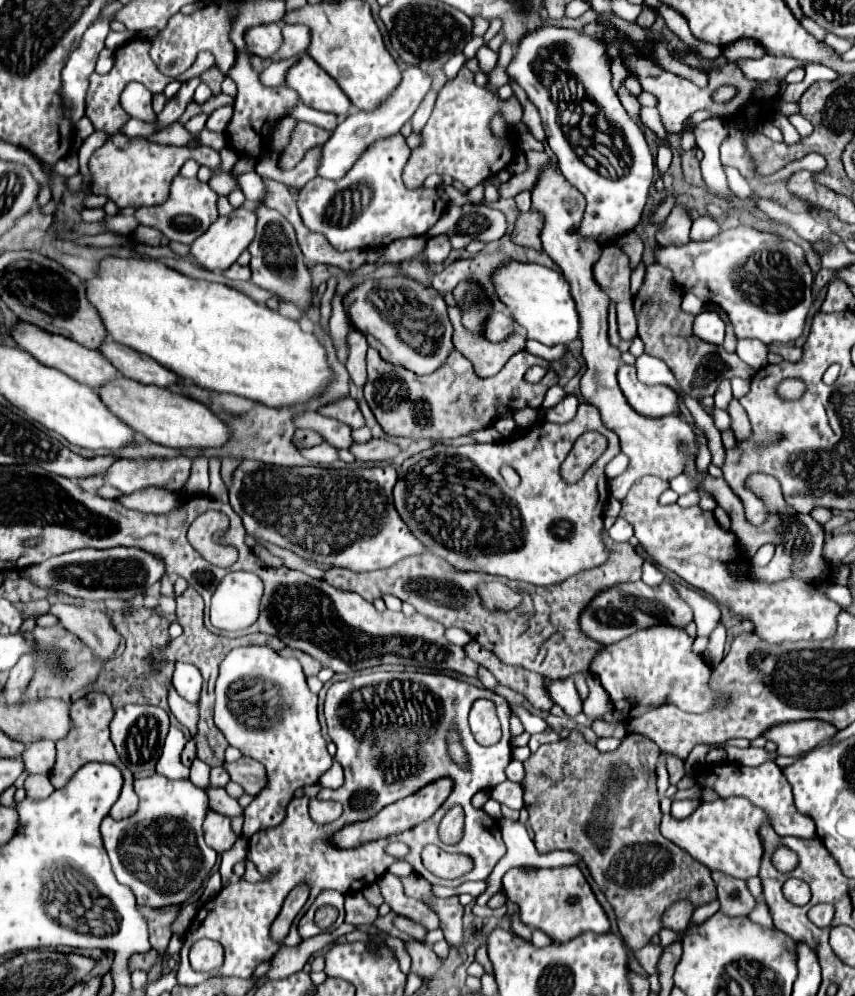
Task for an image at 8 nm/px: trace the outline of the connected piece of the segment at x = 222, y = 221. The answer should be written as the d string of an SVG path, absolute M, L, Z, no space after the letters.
M241 206L237 208L231 216L219 216L205 234L201 234L193 244L191 244L191 256L195 258L197 266L203 270L227 270L231 264L237 262L241 252L251 244L255 236L255 214L253 210Z

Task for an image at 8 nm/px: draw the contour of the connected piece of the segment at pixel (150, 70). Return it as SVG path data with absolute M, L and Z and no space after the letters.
M133 38L129 40L127 44L123 44L121 48L117 48L115 52L115 66L109 74L93 74L89 80L89 92L87 92L87 118L93 122L93 126L97 130L105 130L105 132L117 132L131 116L121 108L119 104L119 94L123 92L123 88L129 84L129 82L141 82L149 92L163 92L163 88L171 82L169 76L161 74L155 66L155 62L149 58L149 46L151 42L147 38Z

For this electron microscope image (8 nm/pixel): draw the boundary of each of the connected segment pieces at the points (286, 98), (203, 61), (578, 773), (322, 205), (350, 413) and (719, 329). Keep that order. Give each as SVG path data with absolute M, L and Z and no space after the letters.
M237 52L237 60L233 64L233 68L227 72L229 78L233 78L233 82L237 84L237 96L235 96L235 106L233 106L233 118L225 130L227 136L227 144L231 150L235 150L239 156L247 154L247 156L261 156L265 152L271 128L277 124L279 118L287 116L289 110L299 102L299 96L295 90L291 90L289 86L279 86L279 88L269 88L269 86L261 86L259 74L249 66L249 60L245 54Z
M201 52L201 54L197 56L195 64L193 64L187 72L183 72L181 76L177 76L177 80L179 80L179 82L187 82L187 80L191 80L191 78L198 77L211 68L214 62L214 56L211 56L209 52Z
M573 732L569 738L539 746L539 750L525 760L527 776L521 782L525 790L525 808L529 810L529 822L535 832L537 852L547 854L553 850L569 850L581 856L593 880L613 906L619 932L633 952L641 950L649 944L653 934L663 930L661 918L671 904L689 900L693 908L699 908L715 900L711 872L685 850L661 836L661 810L655 788L655 764L659 754L661 750L657 744L641 734L627 734L619 750L603 754L595 746L587 744L581 734Z
M395 134L393 138L375 142L369 150L365 150L365 154L359 158L359 162L355 162L353 170L349 170L349 174L345 174L345 178L341 180L323 180L323 178L313 178L311 182L307 182L303 186L303 190L297 196L297 206L303 218L303 224L311 230L311 232L319 232L323 234L333 248L337 250L353 250L353 248L361 248L361 250L369 250L369 248L383 248L387 244L391 244L397 238L409 238L409 236L423 236L425 230L429 230L429 226L433 226L443 210L445 204L439 200L439 214L435 210L437 204L437 192L433 188L407 188L403 184L403 168L409 160L411 148L407 146L405 138L401 134Z
M345 398L345 400L339 400L331 406L325 406L319 410L319 414L327 416L327 418L335 418L351 428L363 428L365 426L365 418L357 406L357 402L353 398Z
M703 310L701 314L695 316L693 332L695 332L695 336L699 336L705 342L723 344L723 320L713 310Z

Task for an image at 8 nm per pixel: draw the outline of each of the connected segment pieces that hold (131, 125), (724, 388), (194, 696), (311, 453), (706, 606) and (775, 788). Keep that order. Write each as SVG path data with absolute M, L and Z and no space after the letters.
M131 118L119 132L125 134L125 136L131 136L131 138L137 138L137 136L149 136L149 134L153 134L153 126L155 126L155 124L147 124L147 122L143 122L143 120Z
M723 380L715 392L715 406L721 408L721 410L727 410L729 408L729 402L733 400L733 394L731 394L731 384L729 380Z
M177 662L173 672L173 686L185 700L197 704L201 692L201 672L193 664Z
M319 444L319 446L313 446L309 450L301 450L301 454L311 460L311 462L317 462L317 464L333 464L333 462L339 462L339 450L335 446L329 446L329 444Z
M667 578L667 582L673 584L673 586L679 590L679 594L681 594L681 596L689 602L689 606L693 608L693 620L697 622L697 636L708 637L709 634L717 628L717 624L719 624L719 614L721 614L721 612L719 612L719 606L717 606L715 602L711 602L709 598L705 598L703 594L687 588L685 584L677 584L677 582L673 582L673 580L669 580L669 578Z
M725 762L725 764L709 766L709 768L715 770L715 778L709 782L709 786L719 796L727 796L727 798L729 796L745 796L745 798L749 798L755 806L769 812L769 816L773 820L773 830L779 836L799 836L799 838L813 838L815 836L813 820L795 808L791 786L775 762L765 762L757 768L747 768L741 764Z

